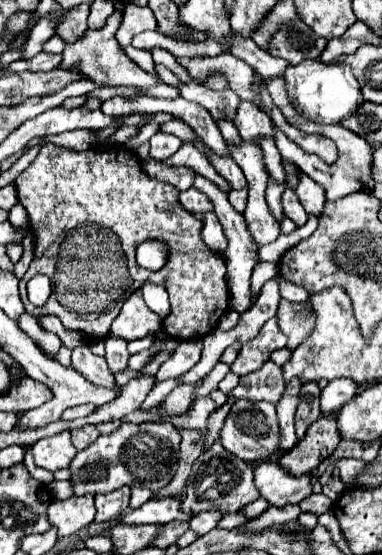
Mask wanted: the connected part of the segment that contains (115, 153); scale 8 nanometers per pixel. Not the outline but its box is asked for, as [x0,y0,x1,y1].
[16,143,228,341]

